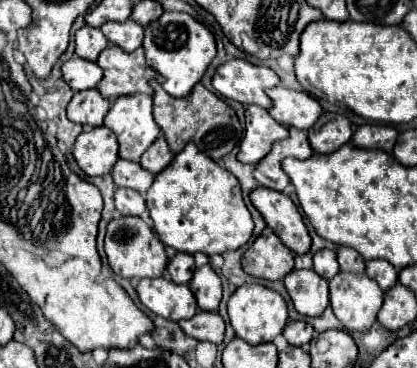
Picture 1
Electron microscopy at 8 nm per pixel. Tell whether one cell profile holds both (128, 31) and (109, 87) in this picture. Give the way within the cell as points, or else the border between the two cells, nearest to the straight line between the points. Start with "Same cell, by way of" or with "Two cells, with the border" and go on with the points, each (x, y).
Two cells, with the border (109, 44), (117, 45), (118, 47), (121, 47), (124, 51), (127, 51), (128, 53), (134, 52), (136, 51), (136, 49), (141, 48)

